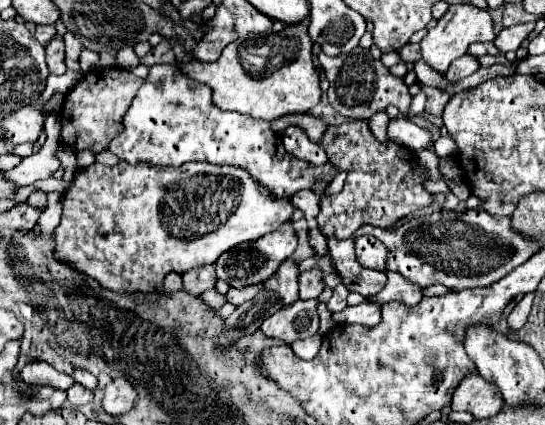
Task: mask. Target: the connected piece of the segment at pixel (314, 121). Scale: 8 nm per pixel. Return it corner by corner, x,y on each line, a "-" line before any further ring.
286,115
286,117
282,117
282,119
276,119
276,121
272,121
272,129
276,129
276,131
280,131
280,129
284,129
284,127
288,127
288,125
298,125
298,127
302,127
306,133
308,133
308,137
312,139
312,141
320,141
320,137
322,137
322,133
326,131
326,123
322,121
322,119
318,119
318,117
312,117
312,115

